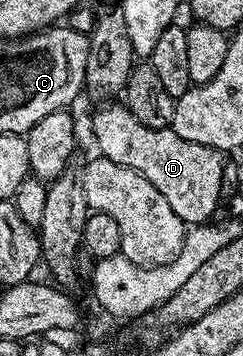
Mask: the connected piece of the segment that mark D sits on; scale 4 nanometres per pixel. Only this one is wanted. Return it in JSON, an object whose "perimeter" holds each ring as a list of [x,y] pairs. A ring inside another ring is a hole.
{"perimeter":[[[113,101],[110,107],[101,107],[93,115],[93,139],[102,156],[127,169],[135,169],[159,193],[163,193],[163,201],[175,209],[175,213],[187,225],[200,225],[214,218],[213,210],[221,199],[221,182],[225,179],[226,156],[207,145],[195,145],[195,141],[183,141],[183,137],[176,135],[170,128],[151,129],[139,121],[120,102]]]}

